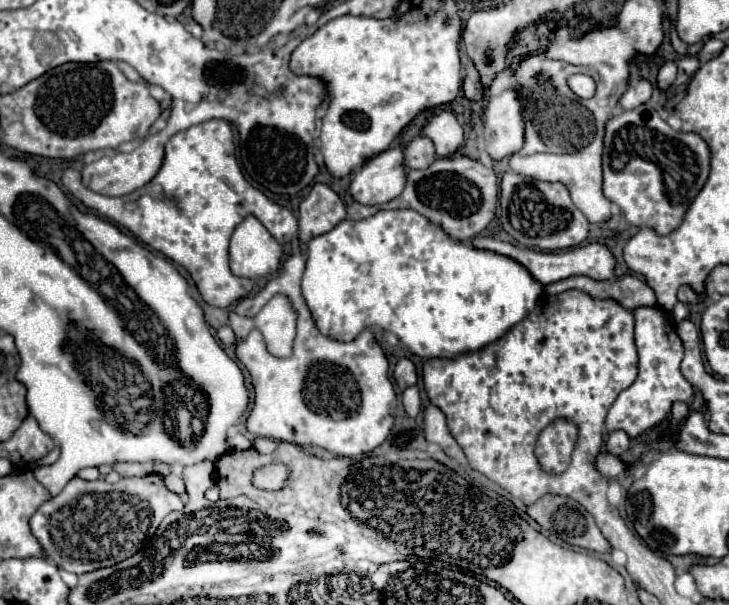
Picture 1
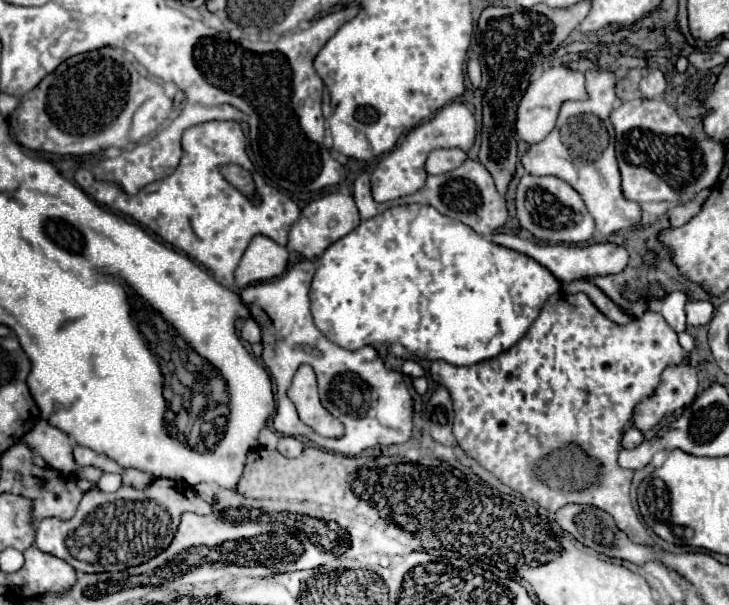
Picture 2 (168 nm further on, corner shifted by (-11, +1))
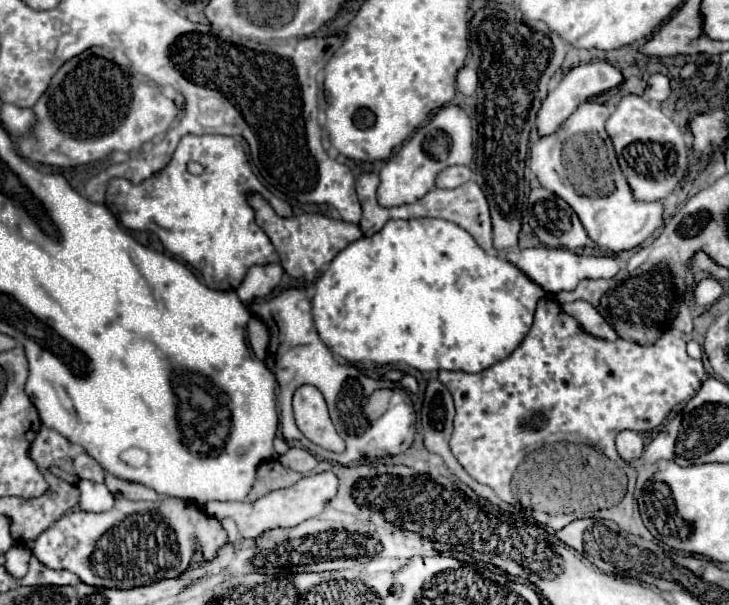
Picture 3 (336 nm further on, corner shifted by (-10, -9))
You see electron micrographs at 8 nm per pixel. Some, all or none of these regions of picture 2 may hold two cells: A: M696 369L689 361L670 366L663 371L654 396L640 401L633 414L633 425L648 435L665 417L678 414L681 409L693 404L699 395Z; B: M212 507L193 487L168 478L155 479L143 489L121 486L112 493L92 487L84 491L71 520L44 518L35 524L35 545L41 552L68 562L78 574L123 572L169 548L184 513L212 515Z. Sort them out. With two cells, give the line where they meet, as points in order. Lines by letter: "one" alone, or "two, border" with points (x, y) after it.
A: one
B: one

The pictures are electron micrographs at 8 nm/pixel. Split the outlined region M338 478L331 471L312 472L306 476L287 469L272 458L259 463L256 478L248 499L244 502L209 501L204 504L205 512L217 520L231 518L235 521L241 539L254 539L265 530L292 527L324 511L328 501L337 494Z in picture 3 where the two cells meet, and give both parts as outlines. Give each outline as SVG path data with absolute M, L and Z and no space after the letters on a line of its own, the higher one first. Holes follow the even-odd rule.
M274 458L268 459L263 463L259 463L256 478L247 500L255 502L255 500L259 500L259 498L270 492L293 486L303 477L304 475L301 475L299 472L280 465L278 460Z
M331 471L312 472L301 478L293 486L275 490L262 496L255 502L218 502L209 501L204 504L205 512L217 520L231 518L235 521L241 539L254 539L265 530L278 527L292 527L300 522L310 519L324 511L328 501L337 494L338 478Z

